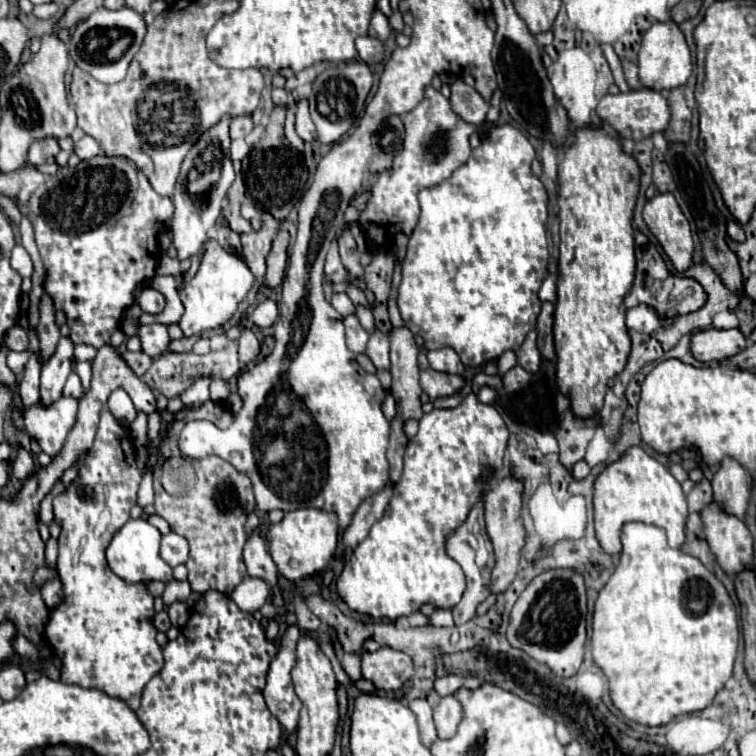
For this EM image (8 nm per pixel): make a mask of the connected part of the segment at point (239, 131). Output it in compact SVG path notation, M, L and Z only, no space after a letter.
M234 117L230 121L230 137L232 139L242 139L252 131L252 127L254 127L254 123L252 123L250 117Z

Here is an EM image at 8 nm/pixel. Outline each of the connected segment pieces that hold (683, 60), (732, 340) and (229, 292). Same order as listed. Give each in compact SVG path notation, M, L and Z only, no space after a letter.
M672 21L654 23L646 31L646 35L642 39L642 47L640 47L638 71L640 71L642 87L656 89L656 91L674 89L674 87L680 87L688 81L688 77L692 73L692 57L690 57L690 49L686 45L686 39L676 23L672 23Z
M704 329L692 335L692 355L702 361L722 361L726 357L732 357L740 351L744 351L748 345L748 339L740 333L740 329Z
M210 239L204 245L202 265L200 265L196 277L190 279L184 285L184 289L180 291L180 299L186 307L186 311L184 311L182 319L178 321L178 325L184 331L184 335L192 337L196 333L202 333L204 329L216 329L216 327L224 325L234 315L238 303L246 297L252 283L254 283L254 275L248 269L248 265L244 263L244 259L236 253L224 251L218 245L218 241Z

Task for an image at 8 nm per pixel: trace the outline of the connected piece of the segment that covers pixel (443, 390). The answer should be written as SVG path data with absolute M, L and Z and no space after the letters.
M426 369L420 373L420 385L430 399L438 399L438 397L450 397L458 393L466 385L466 379L462 375L438 373L434 369Z

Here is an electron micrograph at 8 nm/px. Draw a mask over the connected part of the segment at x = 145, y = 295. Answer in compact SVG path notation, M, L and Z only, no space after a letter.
M148 287L148 289L144 289L144 291L140 293L138 305L140 305L140 309L142 309L144 313L158 315L158 313L162 313L162 309L166 307L166 299L164 299L164 295L162 295L160 291Z

